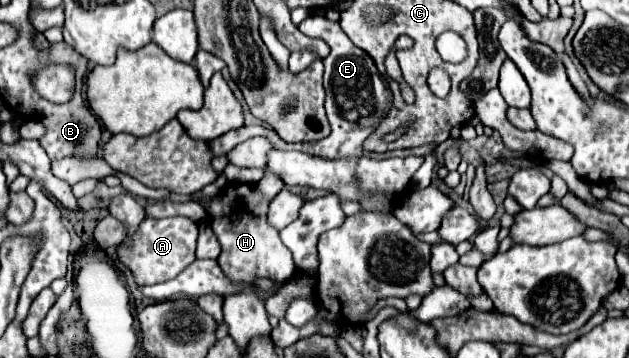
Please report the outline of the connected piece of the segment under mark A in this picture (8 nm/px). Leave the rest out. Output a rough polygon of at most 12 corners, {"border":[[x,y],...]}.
{"border":[[146,218],[116,248],[136,284],[178,276],[196,260],[190,218]]}

